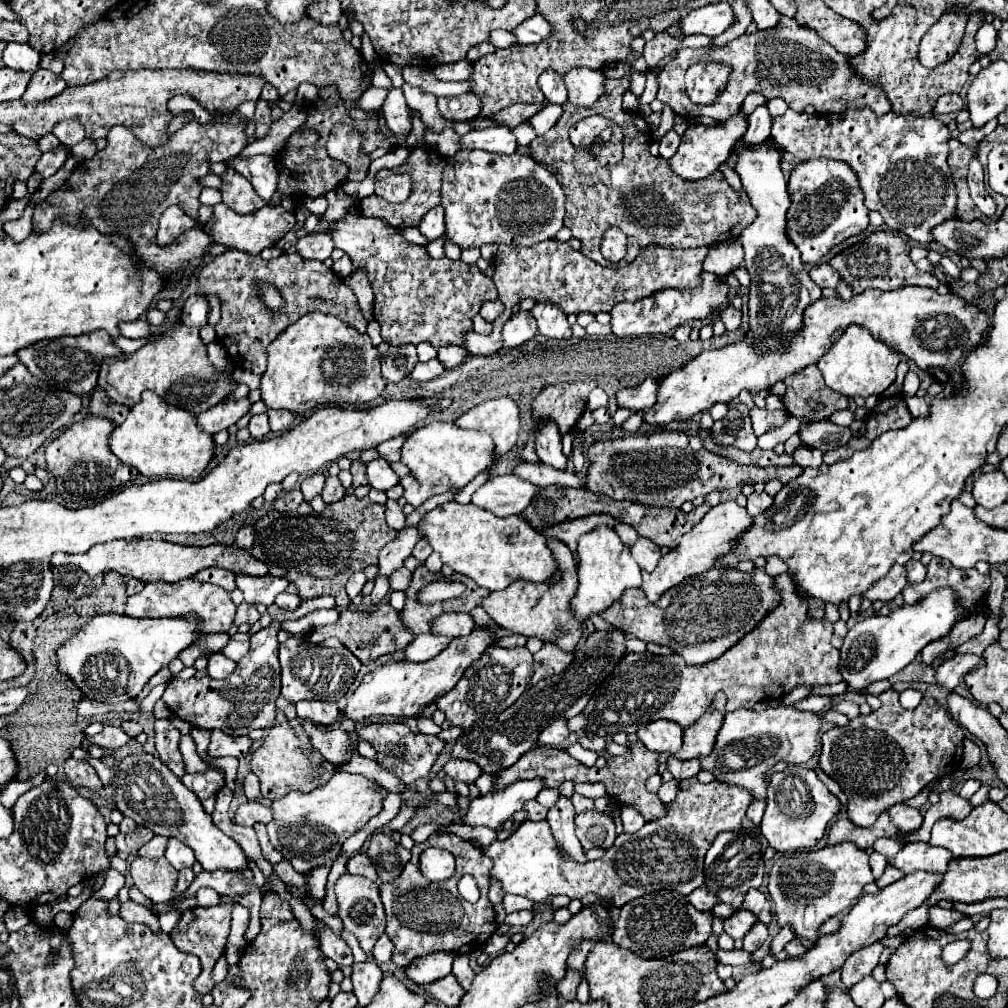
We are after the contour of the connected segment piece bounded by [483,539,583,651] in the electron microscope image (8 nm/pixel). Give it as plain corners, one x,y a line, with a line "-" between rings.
549,539
547,543
549,547
553,547
555,559
559,563
559,573
553,579
553,583
521,583
521,581
511,583
507,589
485,597
483,609
501,629
521,633
525,637
537,637
543,643
555,643
563,651
573,651
583,633
581,623
569,609
571,599
577,593
577,567
565,543
557,543
557,539

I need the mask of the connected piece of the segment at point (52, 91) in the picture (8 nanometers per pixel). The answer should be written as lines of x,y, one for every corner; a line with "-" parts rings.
37,71
25,91
25,101
41,101
41,99
49,99
53,95
59,95
59,91
63,91
67,87
67,83
51,73
51,71

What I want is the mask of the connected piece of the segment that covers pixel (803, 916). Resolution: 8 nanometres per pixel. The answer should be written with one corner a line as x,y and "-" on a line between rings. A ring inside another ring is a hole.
839,843
839,845
827,845
827,847
817,849
817,851
809,851
809,853
777,855
777,857
775,857
775,861
773,861
771,873
769,873
769,895
771,895
771,899
775,901
775,917
777,917
777,923
779,923
781,927
783,927
785,923
789,923
789,925
797,931
797,937
803,937
803,939
815,941
815,939
819,937
819,933
817,933
819,925
821,925
823,921
827,921
827,919
831,919
831,917
835,917
837,913
841,913
841,911
849,909
849,907
851,907
859,897
861,897
861,893
863,893
863,885
867,885
867,883
873,883
873,873
871,873
871,867
869,867
869,855
867,855
863,849
859,849
855,843

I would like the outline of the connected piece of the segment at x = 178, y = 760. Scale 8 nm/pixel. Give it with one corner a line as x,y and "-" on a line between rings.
169,719
155,721
155,747
157,755
163,759
163,763
179,777
185,775
185,763
179,751
179,731
173,727

